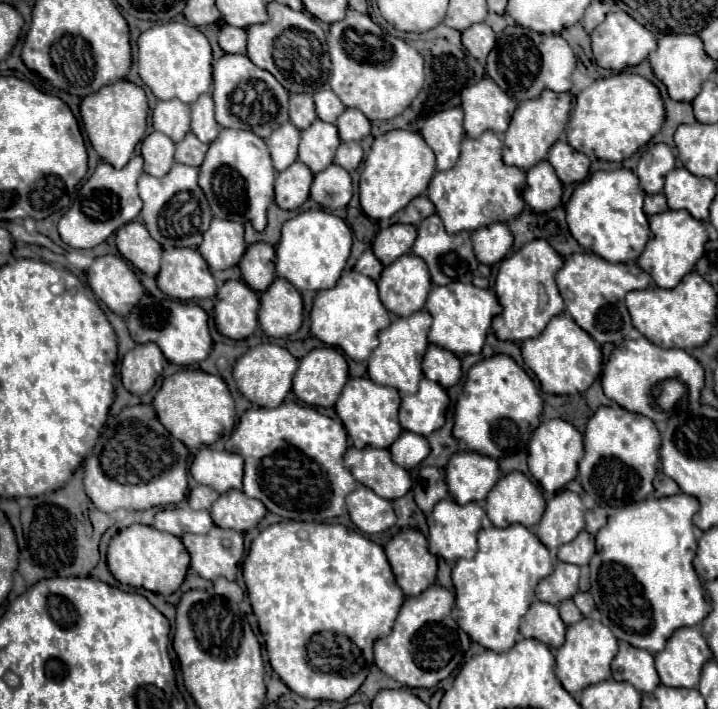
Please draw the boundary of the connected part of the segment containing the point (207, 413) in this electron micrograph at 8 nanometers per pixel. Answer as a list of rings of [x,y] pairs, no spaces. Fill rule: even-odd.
[[[186,368],[168,378],[164,378],[160,390],[156,392],[154,406],[162,426],[188,448],[202,444],[214,444],[220,436],[230,434],[234,428],[234,400],[226,382],[220,376],[208,374],[204,370]]]

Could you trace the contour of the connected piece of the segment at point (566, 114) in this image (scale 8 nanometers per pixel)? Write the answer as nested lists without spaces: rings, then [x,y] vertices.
[[[542,92],[542,96],[534,100],[524,100],[514,116],[512,122],[504,134],[504,162],[510,166],[518,166],[522,170],[530,170],[534,164],[542,162],[548,156],[550,146],[562,136],[564,126],[570,118],[572,110],[572,94],[570,92]]]

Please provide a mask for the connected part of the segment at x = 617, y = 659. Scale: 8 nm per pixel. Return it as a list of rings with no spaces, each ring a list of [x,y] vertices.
[[[620,642],[620,650],[612,660],[612,674],[614,680],[630,682],[638,692],[652,692],[660,684],[654,656],[626,642]]]

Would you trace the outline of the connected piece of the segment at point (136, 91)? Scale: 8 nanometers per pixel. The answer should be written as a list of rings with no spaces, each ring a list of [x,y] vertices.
[[[118,80],[114,84],[106,84],[106,88],[100,88],[98,92],[92,92],[90,96],[84,96],[80,104],[80,114],[88,140],[98,156],[112,166],[122,168],[146,134],[148,100],[140,86],[128,80]]]

